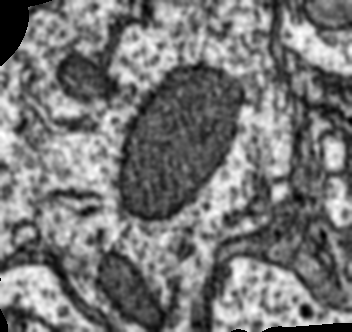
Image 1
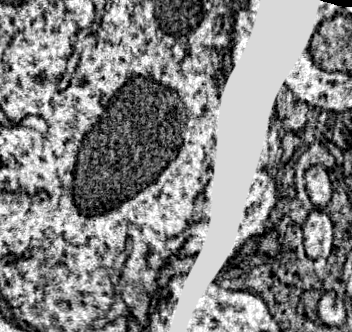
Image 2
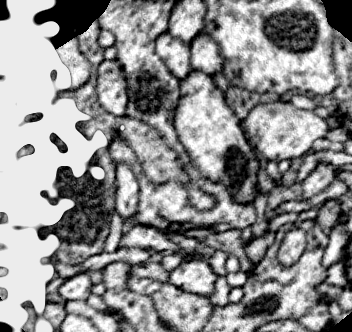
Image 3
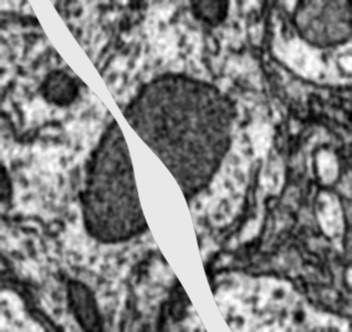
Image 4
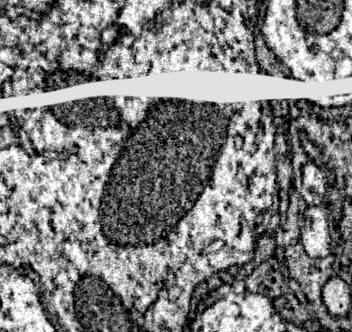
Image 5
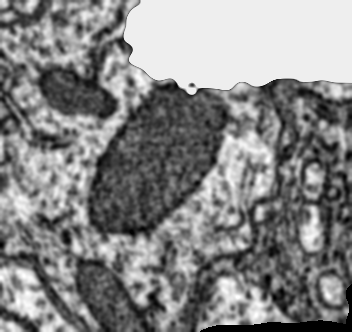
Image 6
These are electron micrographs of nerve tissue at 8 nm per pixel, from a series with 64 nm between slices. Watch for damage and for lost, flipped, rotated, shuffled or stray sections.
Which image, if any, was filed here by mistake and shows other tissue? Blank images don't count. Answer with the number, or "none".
3

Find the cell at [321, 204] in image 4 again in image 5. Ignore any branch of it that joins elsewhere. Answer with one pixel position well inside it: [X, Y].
[315, 234]

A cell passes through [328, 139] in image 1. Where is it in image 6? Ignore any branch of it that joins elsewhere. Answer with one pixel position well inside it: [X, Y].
[315, 180]

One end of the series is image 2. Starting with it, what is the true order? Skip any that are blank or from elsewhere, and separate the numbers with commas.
2, 4, 1, 6, 5

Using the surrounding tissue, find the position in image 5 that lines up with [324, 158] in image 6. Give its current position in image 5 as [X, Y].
[320, 158]

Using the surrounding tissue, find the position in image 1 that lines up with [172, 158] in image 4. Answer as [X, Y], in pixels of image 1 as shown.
[181, 149]

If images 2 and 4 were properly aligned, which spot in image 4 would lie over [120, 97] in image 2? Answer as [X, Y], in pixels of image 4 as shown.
[143, 95]

